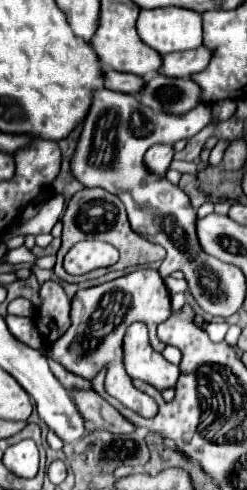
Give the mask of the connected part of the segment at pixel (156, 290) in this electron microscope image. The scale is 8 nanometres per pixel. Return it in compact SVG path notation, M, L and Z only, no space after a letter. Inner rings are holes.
M139 268L135 272L129 272L121 278L115 278L111 282L83 288L73 296L71 302L71 326L69 330L49 344L45 348L47 356L57 360L65 370L69 370L75 376L81 376L85 380L93 380L99 372L99 368L109 366L109 386L107 392L115 396L121 404L127 408L143 414L143 416L155 416L157 406L147 394L137 390L133 386L133 380L125 372L123 366L123 336L125 330L133 322L145 322L149 328L149 340L153 350L161 352L165 348L163 342L157 338L157 326L171 316L171 300L169 300L169 290L159 276L157 270L153 268Z

